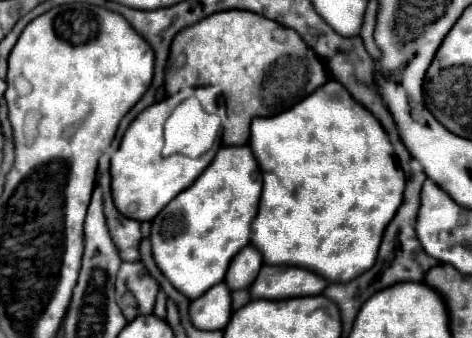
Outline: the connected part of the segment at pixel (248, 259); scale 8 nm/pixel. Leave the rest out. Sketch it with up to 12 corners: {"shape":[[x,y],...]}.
{"shape":[[248,244],[234,256],[224,282],[230,290],[256,280],[262,254]]}

